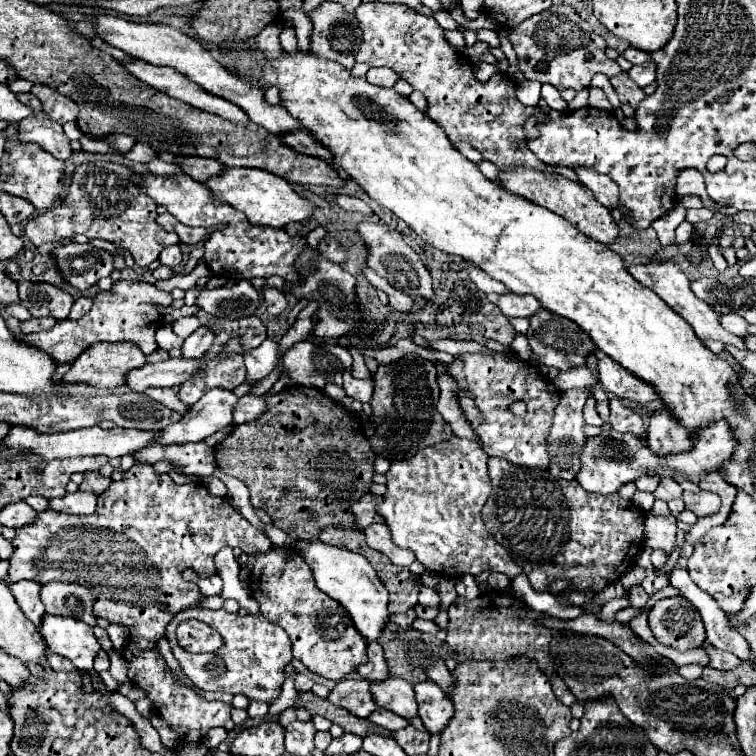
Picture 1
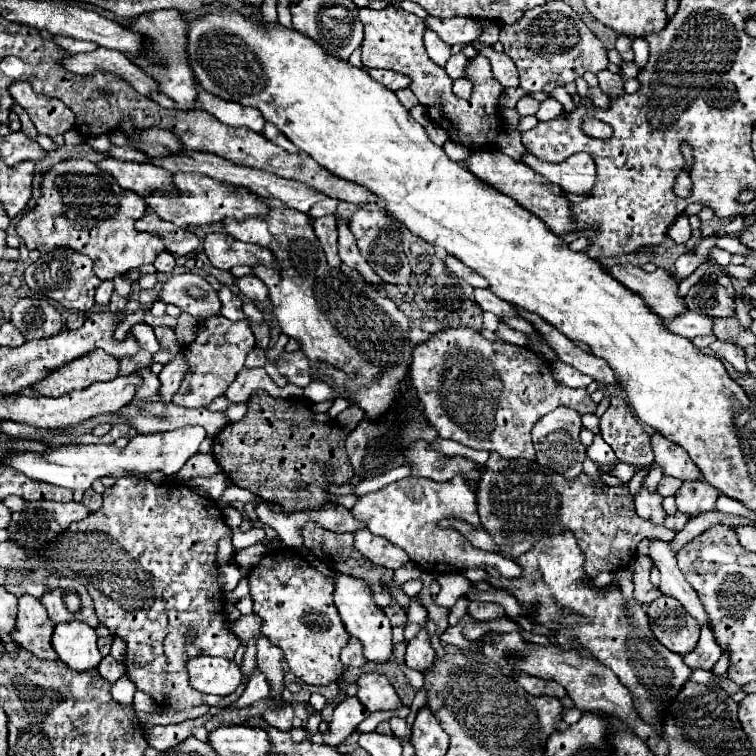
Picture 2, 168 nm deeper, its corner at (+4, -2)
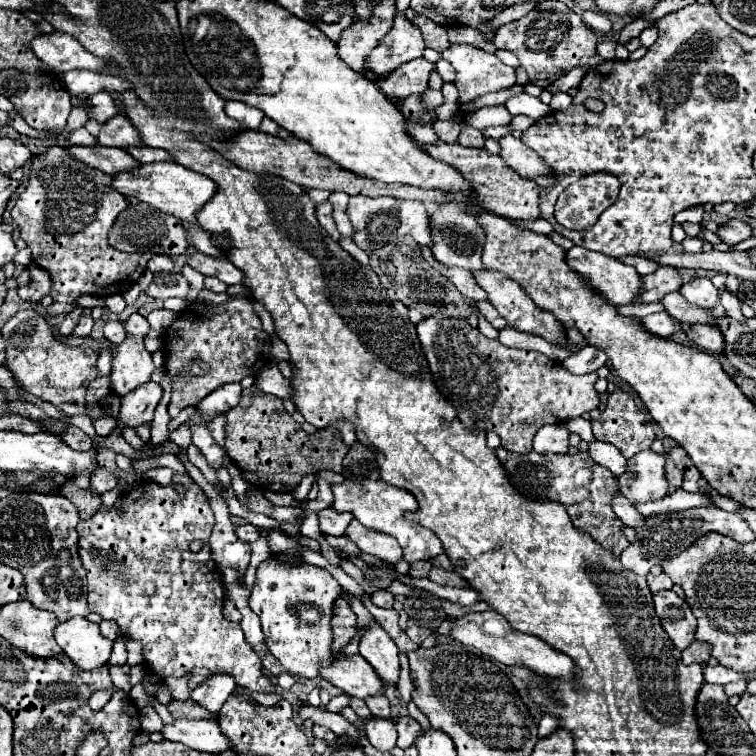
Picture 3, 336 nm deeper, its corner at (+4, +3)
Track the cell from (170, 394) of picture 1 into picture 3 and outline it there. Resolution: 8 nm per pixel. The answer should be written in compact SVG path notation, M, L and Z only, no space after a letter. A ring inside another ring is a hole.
M132 313L124 327L128 331L128 339L116 345L112 351L112 371L110 371L110 389L116 395L126 395L150 381L150 373L154 371L152 357L144 347L144 337L150 331L146 317L140 313Z

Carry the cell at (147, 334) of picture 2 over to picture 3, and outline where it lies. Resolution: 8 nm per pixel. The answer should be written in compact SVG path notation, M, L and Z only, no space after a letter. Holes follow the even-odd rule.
M106 321L104 325L104 339L110 343L122 343L126 339L124 321Z

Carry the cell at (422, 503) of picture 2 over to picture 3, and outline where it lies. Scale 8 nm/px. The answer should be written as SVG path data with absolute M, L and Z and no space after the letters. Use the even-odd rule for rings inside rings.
M382 479L362 481L362 483L356 483L356 481L332 483L330 489L334 493L334 501L332 501L334 511L352 513L364 527L388 533L394 539L398 539L398 543L402 547L402 553L404 553L404 559L408 563L414 563L414 561L420 561L420 559L432 559L432 557L442 553L442 543L430 529L424 529L422 525L416 525L414 521L406 519L406 511L416 511L418 509L418 503L416 503L414 495L408 493L406 489L398 489L394 485L388 485Z

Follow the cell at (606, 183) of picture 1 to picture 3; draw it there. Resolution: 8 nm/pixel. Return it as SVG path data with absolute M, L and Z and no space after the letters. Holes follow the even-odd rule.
M504 135L504 137L498 139L498 143L500 143L500 153L498 155L520 177L536 179L536 177L548 177L550 175L548 167L544 167L546 163L538 155L534 155L534 151L528 149L514 135Z

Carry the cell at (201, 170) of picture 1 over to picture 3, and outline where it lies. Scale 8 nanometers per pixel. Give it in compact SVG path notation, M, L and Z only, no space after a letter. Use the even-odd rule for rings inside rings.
M114 115L106 123L102 123L102 129L96 135L96 141L110 147L128 147L128 145L142 143L138 137L138 131L124 115Z

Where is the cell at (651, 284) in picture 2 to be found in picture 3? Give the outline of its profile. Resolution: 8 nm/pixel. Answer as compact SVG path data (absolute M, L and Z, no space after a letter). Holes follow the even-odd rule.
M574 245L566 251L566 263L612 305L632 303L640 295L642 277L634 267L618 259L608 259L598 251L584 251L584 247Z

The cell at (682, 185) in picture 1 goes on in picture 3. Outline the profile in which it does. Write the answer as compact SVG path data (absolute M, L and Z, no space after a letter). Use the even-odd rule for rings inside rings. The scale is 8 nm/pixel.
M698 205L677 213L673 219L674 222L679 224L682 224L686 221L690 221L693 223L701 223L703 215L704 215L703 206Z

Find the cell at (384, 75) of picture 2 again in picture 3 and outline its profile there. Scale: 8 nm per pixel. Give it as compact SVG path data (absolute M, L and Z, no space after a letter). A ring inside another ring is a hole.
M424 57L412 59L404 65L400 65L396 71L392 71L390 77L376 81L376 85L388 97L406 99L412 93L424 93L428 89L428 79L434 69L436 69L436 65Z

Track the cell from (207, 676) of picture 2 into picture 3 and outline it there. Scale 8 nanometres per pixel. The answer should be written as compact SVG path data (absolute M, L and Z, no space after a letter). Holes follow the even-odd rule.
M214 675L206 683L196 687L190 693L190 699L196 701L198 705L202 705L204 709L208 709L216 717L234 687L236 687L236 683L230 675Z

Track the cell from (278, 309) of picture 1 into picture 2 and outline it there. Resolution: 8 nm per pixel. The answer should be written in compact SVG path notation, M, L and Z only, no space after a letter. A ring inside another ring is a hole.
M244 276L244 278L236 278L236 286L240 288L240 292L244 292L252 302L258 304L266 304L268 302L268 288L262 284L260 278L256 276Z

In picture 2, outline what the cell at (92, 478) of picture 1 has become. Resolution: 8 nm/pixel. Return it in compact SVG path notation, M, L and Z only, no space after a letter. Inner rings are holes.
M88 488L88 490L84 492L82 504L88 508L88 512L96 512L96 510L102 506L102 496L100 496L98 492L94 492L92 488Z

